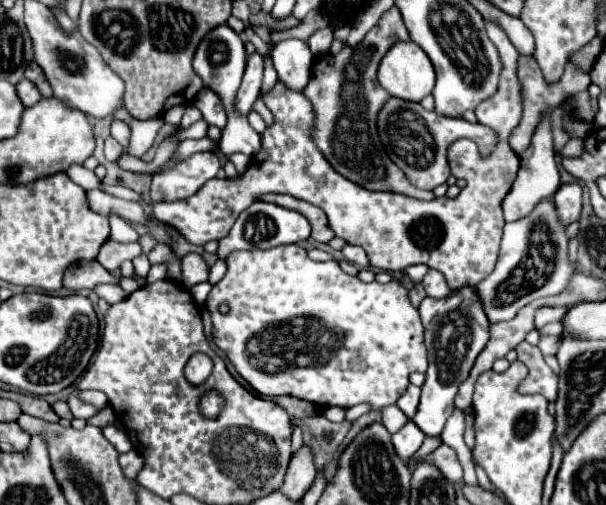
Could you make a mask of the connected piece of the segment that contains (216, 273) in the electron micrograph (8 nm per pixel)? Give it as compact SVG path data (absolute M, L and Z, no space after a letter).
M217 259L217 263L211 267L211 273L209 273L209 283L215 285L223 275L227 273L227 263L225 259Z

